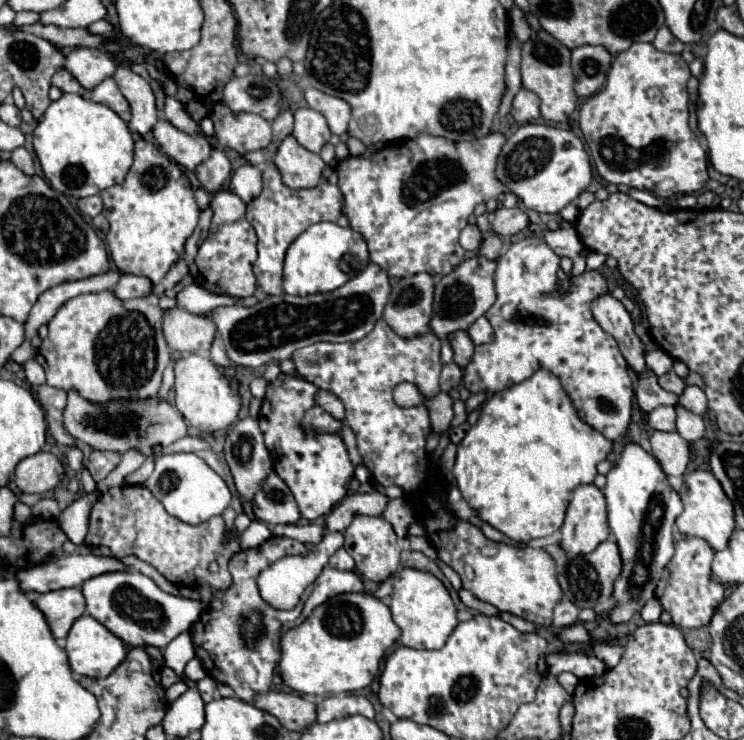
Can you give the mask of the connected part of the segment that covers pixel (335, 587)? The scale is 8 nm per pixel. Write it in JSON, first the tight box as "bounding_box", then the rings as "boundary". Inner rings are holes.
{"bounding_box":[191,536,363,702],"boundary":[[[271,536],[267,542],[263,542],[257,548],[251,550],[241,550],[229,560],[229,572],[233,576],[233,586],[223,594],[223,610],[205,610],[199,620],[191,626],[191,638],[195,644],[195,654],[203,662],[205,672],[215,678],[221,684],[229,684],[235,694],[251,702],[257,694],[263,694],[271,686],[273,670],[275,664],[279,662],[279,638],[283,636],[285,630],[301,624],[313,608],[323,604],[325,600],[345,594],[345,592],[363,592],[363,580],[357,572],[345,572],[345,570],[335,570],[335,568],[325,568],[321,576],[315,580],[315,588],[297,608],[295,614],[275,610],[263,598],[259,596],[257,590],[257,576],[263,572],[267,566],[271,566],[275,560],[289,556],[289,554],[305,554],[307,548],[291,538],[277,538]]]}

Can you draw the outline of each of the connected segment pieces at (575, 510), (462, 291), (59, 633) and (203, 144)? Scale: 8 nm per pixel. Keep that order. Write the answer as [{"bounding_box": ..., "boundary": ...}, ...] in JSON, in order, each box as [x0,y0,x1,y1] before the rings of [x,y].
[{"bounding_box":[561,484,609,554],"boundary":[[[595,484],[575,488],[561,526],[561,546],[565,552],[589,554],[609,536],[605,496]]]},{"bounding_box":[431,254,495,364],"boundary":[[[477,254],[477,256],[461,262],[451,274],[443,276],[443,280],[435,286],[435,302],[433,302],[435,314],[431,320],[431,330],[439,336],[439,340],[443,344],[443,348],[441,348],[443,364],[449,364],[453,360],[453,350],[449,346],[447,336],[455,330],[467,330],[469,324],[473,324],[479,316],[483,316],[489,310],[489,306],[495,302],[493,272],[495,272],[495,262]]]},{"bounding_box":[35,588,85,638],"boundary":[[[63,588],[45,592],[35,600],[35,606],[45,614],[55,638],[65,638],[73,622],[85,612],[85,598],[79,588]]]},{"bounding_box":[153,120,213,170],"boundary":[[[159,120],[153,128],[153,134],[161,150],[187,170],[195,170],[203,160],[207,160],[207,156],[211,156],[213,150],[209,140],[201,132],[185,134],[167,120]]]}]

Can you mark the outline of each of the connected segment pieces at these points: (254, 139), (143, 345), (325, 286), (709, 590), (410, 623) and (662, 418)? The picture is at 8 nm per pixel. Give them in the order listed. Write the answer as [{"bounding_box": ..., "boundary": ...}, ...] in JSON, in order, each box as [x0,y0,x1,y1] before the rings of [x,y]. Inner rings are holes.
[{"bounding_box":[211,102,271,154],"boundary":[[[219,102],[211,112],[211,120],[215,124],[217,140],[239,154],[261,150],[271,142],[271,122],[257,114],[231,112]]]},{"bounding_box":[35,290,171,404],"boundary":[[[113,290],[79,294],[77,298],[67,300],[53,316],[49,322],[49,336],[39,346],[35,360],[43,366],[49,386],[67,392],[79,392],[79,396],[91,400],[91,404],[105,404],[107,400],[155,398],[161,388],[163,370],[171,362],[169,346],[161,330],[161,320],[163,310],[155,294],[135,300],[119,300]]]},{"bounding_box":[283,222,369,296],"boundary":[[[317,222],[309,226],[291,246],[283,266],[283,290],[285,294],[307,296],[317,292],[333,292],[345,282],[355,278],[369,264],[369,250],[351,228],[341,228],[335,222]]]},{"bounding_box":[655,538,725,628],"boundary":[[[683,538],[675,544],[675,554],[663,576],[657,584],[655,596],[661,602],[663,610],[671,614],[673,624],[677,628],[701,628],[711,622],[715,608],[725,598],[725,588],[711,580],[711,562],[713,562],[713,548],[703,538]]]},{"bounding_box":[389,568,457,650],"boundary":[[[403,568],[401,572],[397,572],[393,580],[393,594],[389,608],[395,624],[401,628],[399,640],[409,648],[439,650],[443,648],[449,634],[457,626],[457,610],[443,582],[429,572],[421,572],[415,568]]]},{"bounding_box":[647,406,675,432],"boundary":[[[657,406],[653,412],[647,414],[647,424],[653,430],[673,432],[675,430],[675,408],[673,406]]]}]

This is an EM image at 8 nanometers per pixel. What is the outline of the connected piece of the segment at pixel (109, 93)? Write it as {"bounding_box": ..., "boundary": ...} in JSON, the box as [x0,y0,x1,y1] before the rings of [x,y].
{"bounding_box":[91,78,131,122],"boundary":[[[107,78],[107,80],[103,80],[97,88],[93,88],[93,92],[91,92],[91,100],[109,106],[109,108],[111,108],[113,112],[117,112],[125,122],[131,120],[129,102],[127,102],[125,96],[121,94],[121,90],[117,88],[117,82],[115,82],[113,78]]]}

